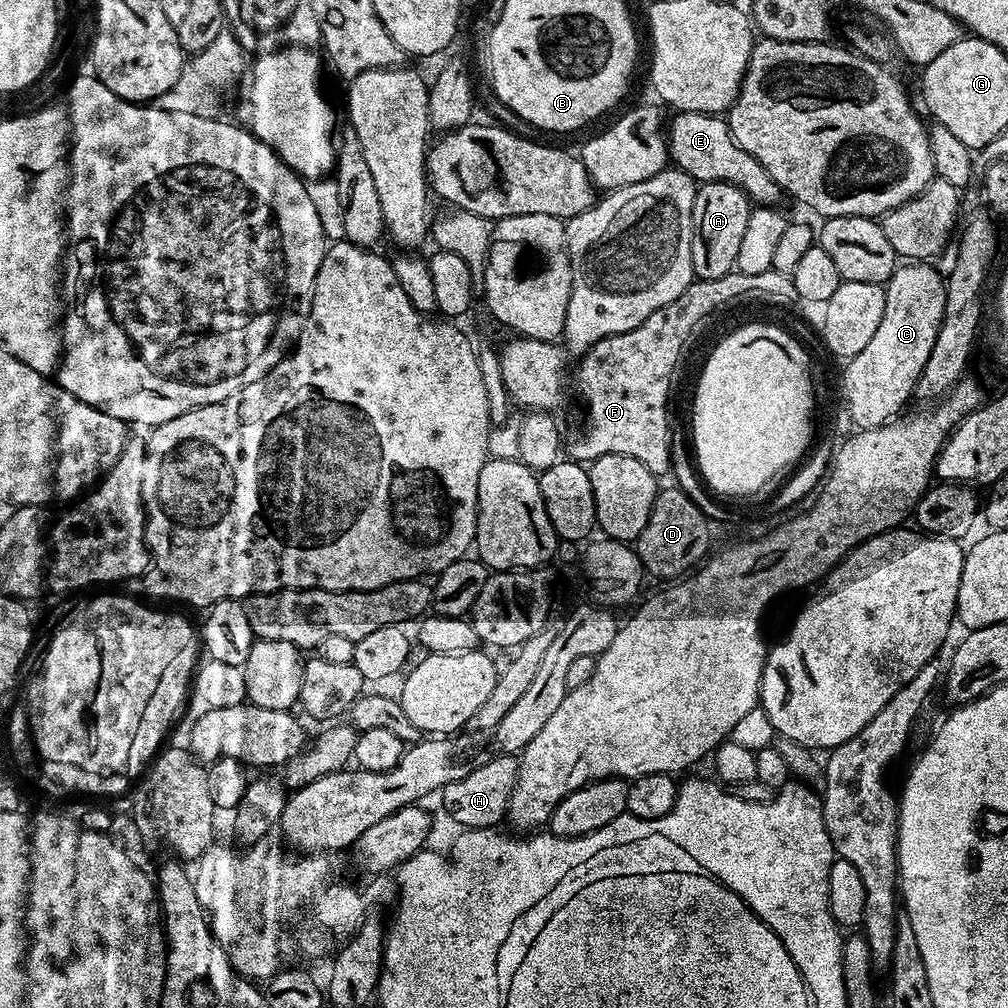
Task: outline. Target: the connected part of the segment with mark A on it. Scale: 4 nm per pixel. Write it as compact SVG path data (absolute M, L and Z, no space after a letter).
M726 182L701 183L696 189L692 215L692 275L709 280L722 278L736 267L738 245L746 231L746 218L750 218L753 205L738 186Z

